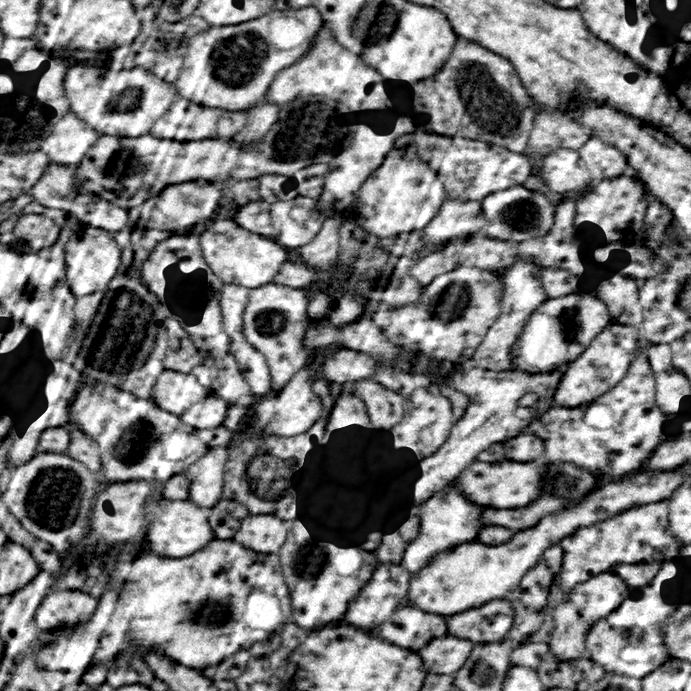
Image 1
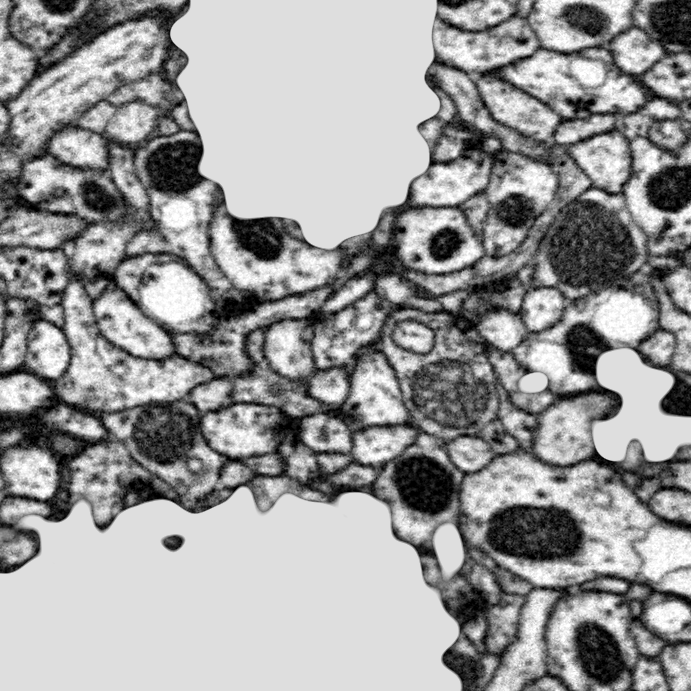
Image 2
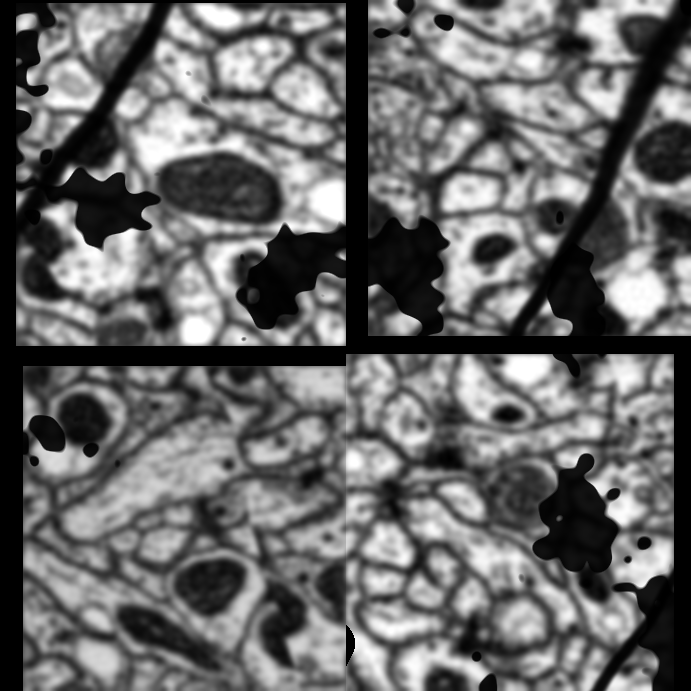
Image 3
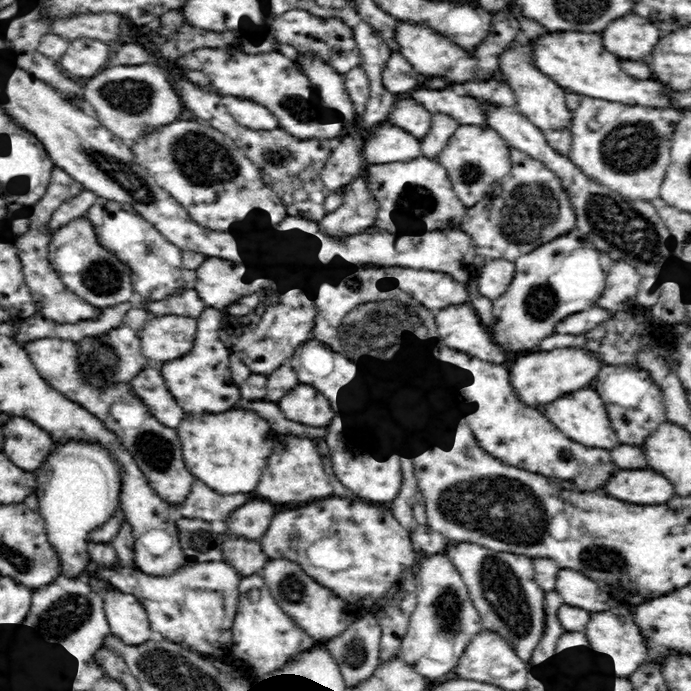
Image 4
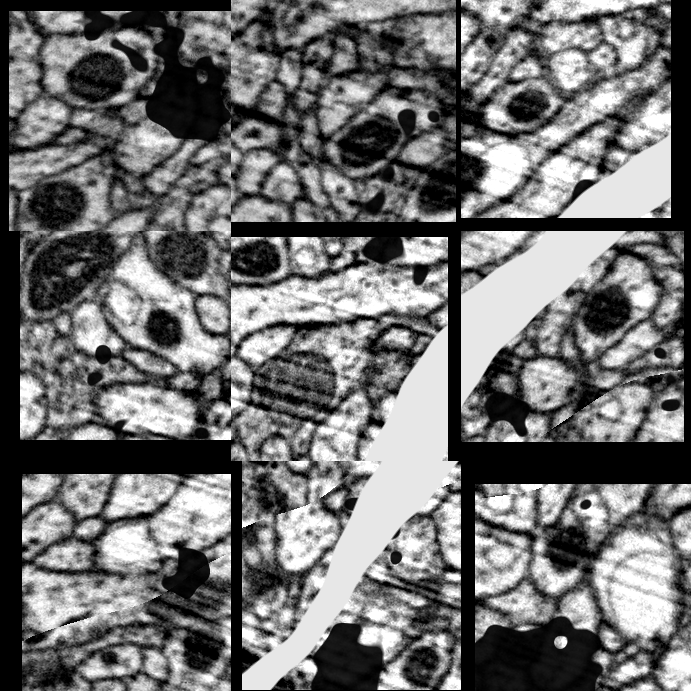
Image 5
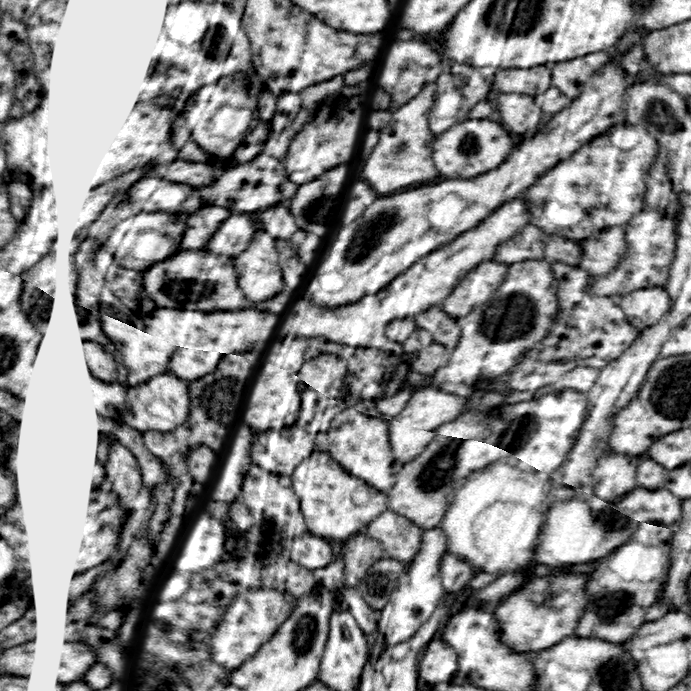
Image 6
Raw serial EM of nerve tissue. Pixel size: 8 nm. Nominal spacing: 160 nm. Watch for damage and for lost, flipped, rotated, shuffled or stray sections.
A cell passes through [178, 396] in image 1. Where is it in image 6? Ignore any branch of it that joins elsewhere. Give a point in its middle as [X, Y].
[100, 363]

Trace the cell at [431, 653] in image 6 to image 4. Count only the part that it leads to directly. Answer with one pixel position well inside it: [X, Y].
[128, 619]

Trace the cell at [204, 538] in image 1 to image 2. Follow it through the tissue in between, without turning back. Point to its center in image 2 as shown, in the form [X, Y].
[569, 433]

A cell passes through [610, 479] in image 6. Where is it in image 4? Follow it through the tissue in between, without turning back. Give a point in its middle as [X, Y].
[25, 445]

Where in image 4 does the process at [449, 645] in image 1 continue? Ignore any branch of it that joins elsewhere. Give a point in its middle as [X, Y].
[252, 520]

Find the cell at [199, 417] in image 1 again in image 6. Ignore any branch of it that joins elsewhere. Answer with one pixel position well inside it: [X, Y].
[199, 357]

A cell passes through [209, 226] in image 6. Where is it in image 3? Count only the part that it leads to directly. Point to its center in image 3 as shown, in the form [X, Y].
[492, 157]

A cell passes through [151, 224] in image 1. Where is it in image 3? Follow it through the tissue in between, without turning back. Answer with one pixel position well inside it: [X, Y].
[551, 106]

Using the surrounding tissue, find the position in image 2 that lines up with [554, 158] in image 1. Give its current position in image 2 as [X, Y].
[141, 110]

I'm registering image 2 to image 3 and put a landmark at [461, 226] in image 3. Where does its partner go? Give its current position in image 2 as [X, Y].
[428, 218]

